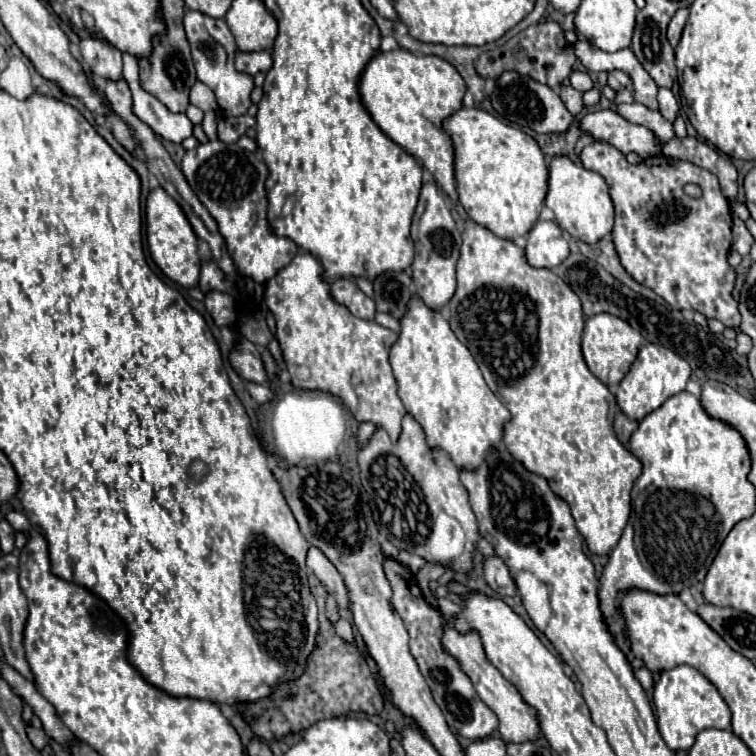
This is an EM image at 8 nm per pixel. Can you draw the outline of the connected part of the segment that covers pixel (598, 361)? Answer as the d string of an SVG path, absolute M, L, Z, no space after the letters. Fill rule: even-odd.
M599 313L595 317L589 317L585 321L585 333L583 333L583 357L591 373L605 383L607 387L617 385L629 371L631 363L635 361L639 347L643 343L643 337L639 331L635 331L627 321L609 315L609 313Z

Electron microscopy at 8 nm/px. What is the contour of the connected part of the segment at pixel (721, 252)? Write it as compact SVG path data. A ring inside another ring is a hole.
M591 143L581 153L585 169L599 173L607 185L611 199L615 203L615 227L611 231L615 249L627 273L641 285L653 289L675 309L691 309L703 313L707 319L719 319L725 327L737 327L741 315L737 301L731 297L735 285L735 269L727 263L727 253L731 249L731 209L727 197L721 193L719 181L707 169L701 169L689 161L669 159L665 155L649 157L639 165L631 165L621 151L609 143ZM685 183L697 183L703 189L699 199L691 199L683 193Z

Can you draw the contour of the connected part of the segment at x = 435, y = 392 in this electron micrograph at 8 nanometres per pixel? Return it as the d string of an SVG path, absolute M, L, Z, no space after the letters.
M417 295L411 297L407 303L407 313L399 319L401 331L397 341L391 347L391 367L399 385L399 397L421 427L425 429L425 435L433 447L445 449L455 465L475 469L483 463L489 449L497 447L503 435L503 425L509 421L509 411L505 405L495 397L495 393L487 387L471 351L455 337L449 323L443 319L443 315L435 309L429 309Z

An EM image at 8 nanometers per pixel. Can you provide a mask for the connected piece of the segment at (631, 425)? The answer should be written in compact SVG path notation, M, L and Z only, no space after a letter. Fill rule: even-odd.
M617 413L615 415L615 423L613 423L613 429L615 429L615 435L617 435L617 439L625 445L625 447L629 447L629 437L631 437L631 433L637 429L637 421L633 421L633 419L629 419L629 417L625 417L623 413Z

